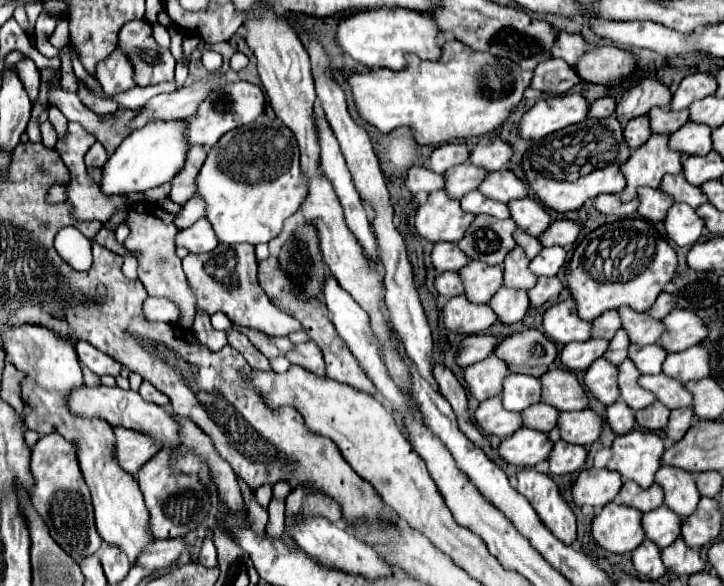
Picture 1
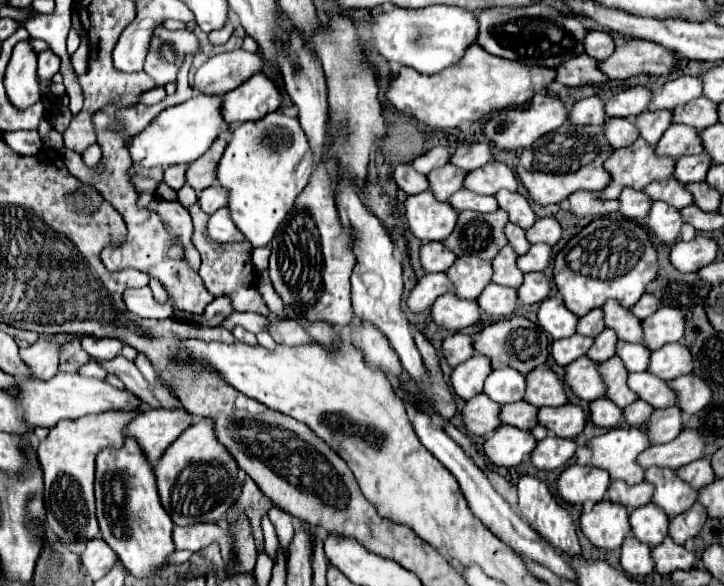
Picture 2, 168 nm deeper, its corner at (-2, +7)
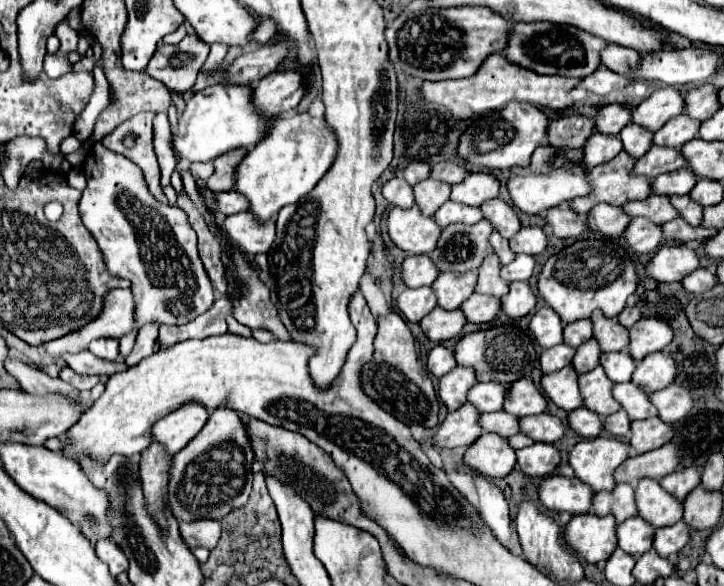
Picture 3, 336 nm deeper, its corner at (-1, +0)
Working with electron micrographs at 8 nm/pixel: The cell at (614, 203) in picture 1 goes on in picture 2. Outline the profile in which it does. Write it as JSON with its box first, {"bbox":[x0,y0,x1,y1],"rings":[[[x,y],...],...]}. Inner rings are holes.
{"bbox":[568,192,618,218],"rings":[[[574,192],[570,194],[568,198],[568,210],[578,216],[578,218],[584,218],[584,216],[592,216],[592,218],[602,218],[602,216],[610,216],[618,210],[618,202],[616,200],[598,200],[594,198],[592,192]]]}

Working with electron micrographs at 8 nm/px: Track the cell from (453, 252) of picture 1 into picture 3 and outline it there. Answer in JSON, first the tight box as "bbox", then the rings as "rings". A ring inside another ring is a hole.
{"bbox":[403,255,439,287],"rings":[[[407,255],[403,261],[403,279],[407,287],[423,287],[433,285],[439,277],[437,265],[429,261],[429,255]]]}

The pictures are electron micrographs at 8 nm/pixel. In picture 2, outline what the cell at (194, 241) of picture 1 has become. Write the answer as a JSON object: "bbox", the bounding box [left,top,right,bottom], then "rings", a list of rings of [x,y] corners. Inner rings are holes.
{"bbox":[208,208,242,242],"rings":[[[228,208],[216,210],[208,220],[208,236],[216,242],[242,242],[242,232],[234,226]]]}

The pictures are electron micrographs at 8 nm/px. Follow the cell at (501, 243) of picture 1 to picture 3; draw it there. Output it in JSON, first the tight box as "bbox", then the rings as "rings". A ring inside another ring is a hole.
{"bbox":[429,219,493,271],"rings":[[[485,219],[475,225],[449,225],[443,229],[435,251],[429,255],[437,263],[439,271],[477,271],[481,261],[493,253],[493,247],[489,245],[491,233],[493,225],[489,225]]]}

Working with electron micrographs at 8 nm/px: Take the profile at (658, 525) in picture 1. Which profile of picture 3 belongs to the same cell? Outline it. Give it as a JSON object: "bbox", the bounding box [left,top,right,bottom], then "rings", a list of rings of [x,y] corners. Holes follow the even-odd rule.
{"bbox":[617,517,655,555],"rings":[[[629,517],[617,527],[617,545],[629,555],[641,555],[653,547],[653,533],[655,527],[645,523],[643,517]]]}

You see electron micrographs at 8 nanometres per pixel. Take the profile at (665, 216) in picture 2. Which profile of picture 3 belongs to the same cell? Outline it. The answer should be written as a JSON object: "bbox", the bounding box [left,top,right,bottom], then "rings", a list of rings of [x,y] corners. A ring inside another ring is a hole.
{"bbox":[623,217,663,253],"rings":[[[645,217],[631,219],[623,237],[629,243],[629,247],[637,253],[653,253],[663,243],[661,227],[653,225],[653,221],[645,221]]]}

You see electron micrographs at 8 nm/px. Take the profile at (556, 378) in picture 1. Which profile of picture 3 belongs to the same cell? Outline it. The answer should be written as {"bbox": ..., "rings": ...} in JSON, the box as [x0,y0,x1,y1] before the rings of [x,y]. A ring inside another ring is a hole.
{"bbox":[505,377,547,417],"rings":[[[523,377],[511,385],[505,399],[505,411],[517,417],[539,415],[547,411],[547,399],[541,389],[535,387],[531,377]]]}

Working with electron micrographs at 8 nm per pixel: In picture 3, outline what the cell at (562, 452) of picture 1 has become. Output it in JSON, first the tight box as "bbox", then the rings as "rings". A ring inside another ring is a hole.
{"bbox":[517,443,561,477],"rings":[[[533,443],[531,447],[517,451],[517,465],[529,477],[545,477],[553,473],[559,463],[561,453],[549,443]]]}

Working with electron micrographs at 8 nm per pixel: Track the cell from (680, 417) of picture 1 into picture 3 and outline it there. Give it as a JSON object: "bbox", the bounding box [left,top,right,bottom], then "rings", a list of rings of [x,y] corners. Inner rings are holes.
{"bbox":[629,417,673,453],"rings":[[[659,417],[631,423],[629,445],[637,453],[647,453],[647,451],[659,449],[661,445],[669,443],[671,439],[673,439],[673,427],[665,425],[665,421],[661,421]]]}

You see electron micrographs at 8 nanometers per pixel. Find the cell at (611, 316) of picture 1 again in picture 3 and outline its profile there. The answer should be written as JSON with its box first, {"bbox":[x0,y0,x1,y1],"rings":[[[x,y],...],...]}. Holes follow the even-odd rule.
{"bbox":[565,319,593,347],"rings":[[[581,319],[581,321],[575,321],[575,323],[569,323],[565,325],[565,343],[571,345],[571,347],[579,347],[583,345],[585,341],[589,341],[593,337],[593,323],[591,319]]]}

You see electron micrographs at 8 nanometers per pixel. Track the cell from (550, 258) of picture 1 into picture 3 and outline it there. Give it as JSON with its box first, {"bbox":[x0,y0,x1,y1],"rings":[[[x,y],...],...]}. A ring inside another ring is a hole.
{"bbox":[501,253,535,281],"rings":[[[525,253],[517,255],[513,263],[505,265],[501,269],[501,277],[505,281],[529,281],[529,277],[533,275],[533,269],[535,269],[535,257],[529,257]]]}

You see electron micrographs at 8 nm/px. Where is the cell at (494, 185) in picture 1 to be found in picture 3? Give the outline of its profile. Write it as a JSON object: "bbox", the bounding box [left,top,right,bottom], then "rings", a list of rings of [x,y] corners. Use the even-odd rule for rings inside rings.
{"bbox":[451,173,499,205],"rings":[[[471,173],[465,181],[453,185],[451,199],[463,205],[475,205],[499,197],[499,179],[491,173]]]}

